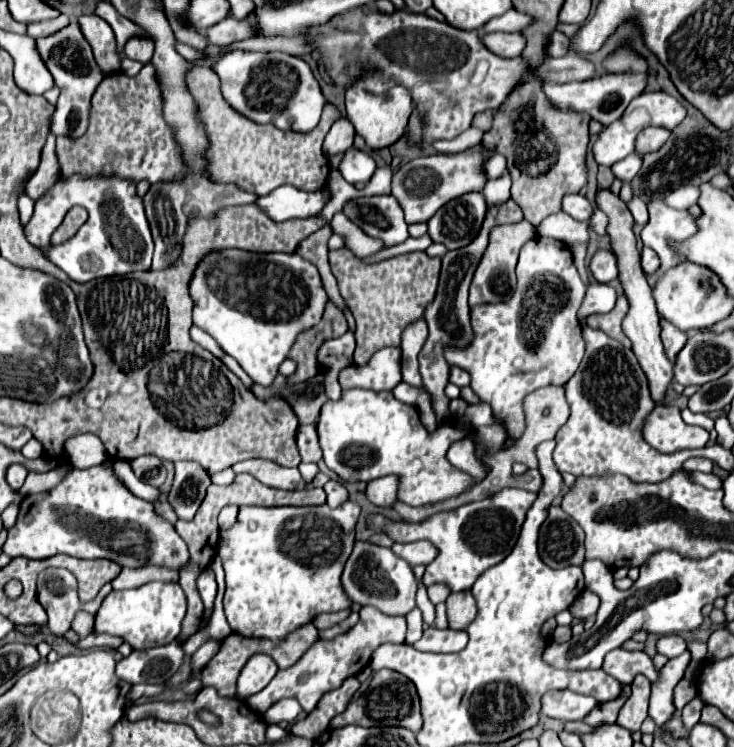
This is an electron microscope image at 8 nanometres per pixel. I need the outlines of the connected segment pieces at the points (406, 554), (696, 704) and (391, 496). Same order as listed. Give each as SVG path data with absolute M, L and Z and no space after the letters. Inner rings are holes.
M418 540L412 544L394 544L392 552L406 560L410 566L430 564L438 556L438 548L428 540Z
M696 694L684 708L682 708L682 722L684 722L684 728L690 730L690 726L694 726L698 720L700 720L700 710L702 710L704 702L700 700L700 696Z
M384 476L370 480L366 486L366 496L372 504L376 506L392 506L396 502L396 488L398 488L398 478L396 476Z

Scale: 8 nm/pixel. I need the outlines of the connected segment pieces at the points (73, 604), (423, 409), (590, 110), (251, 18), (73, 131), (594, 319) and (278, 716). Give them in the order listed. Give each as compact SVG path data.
M46 568L38 576L38 600L48 614L50 632L58 636L70 630L70 622L78 610L96 614L102 600L108 596L110 590L112 586L106 584L94 600L82 604L78 600L78 584L72 572L58 570L58 568Z
M400 382L400 384L392 390L392 394L394 394L398 400L402 400L402 402L414 406L414 408L418 408L420 420L422 420L422 424L426 426L428 432L434 432L434 430L436 430L438 420L436 414L434 414L432 396L430 396L428 390L422 390L422 388L410 386L410 384L406 384L406 382Z
M608 72L608 74L596 76L596 78L588 78L584 82L566 82L566 84L548 82L548 84L544 84L544 94L556 108L560 108L560 110L574 108L578 112L586 112L586 114L590 114L590 118L594 118L606 126L606 124L616 122L624 114L630 100L644 92L646 80L648 80L648 74L634 74L634 72L612 74L612 72Z
M250 12L244 20L224 18L216 26L202 30L202 34L208 38L208 44L212 46L228 46L236 40L254 38L258 34L258 22L256 22L256 16Z
M72 20L66 28L36 40L38 52L50 70L54 84L60 88L60 98L56 104L54 120L52 120L52 132L54 134L64 134L64 136L74 136L80 138L80 134L86 132L88 126L88 110L90 110L90 98L98 84L102 82L102 72L94 62L92 48L86 42L80 26L76 20Z
M620 296L614 310L610 310L606 314L588 316L586 322L590 328L598 328L598 330L606 332L610 338L616 338L618 342L622 342L622 346L630 346L628 338L624 338L624 332L622 332L622 318L624 318L626 308L628 308L628 302L624 302L624 296Z
M284 698L284 700L278 700L276 704L272 704L272 706L268 708L268 712L264 714L264 718L266 718L266 722L270 722L270 724L282 722L282 720L284 720L284 722L294 722L300 712L302 712L302 708L300 708L300 704L298 704L296 700Z

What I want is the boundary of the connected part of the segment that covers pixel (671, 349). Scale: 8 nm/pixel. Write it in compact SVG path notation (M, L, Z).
M662 318L662 342L664 342L664 352L670 362L676 360L676 354L684 348L686 338L688 338L686 332L676 330L676 326L672 326L670 322L664 322Z

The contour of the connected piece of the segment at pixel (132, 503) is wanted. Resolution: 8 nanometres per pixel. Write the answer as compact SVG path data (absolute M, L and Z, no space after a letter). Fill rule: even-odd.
M106 460L86 470L72 468L52 490L24 496L16 524L8 530L8 538L2 546L4 554L10 558L24 556L32 560L50 558L54 554L74 558L108 558L122 568L164 566L180 570L188 566L190 554L186 542L168 520L154 512L150 502L134 496L120 482L112 464L112 460ZM138 538L142 544L142 556L132 552L128 554L126 550L134 550L136 546L126 544L136 544Z

